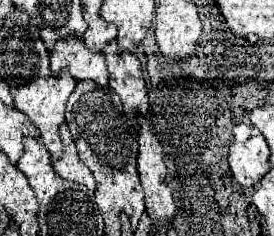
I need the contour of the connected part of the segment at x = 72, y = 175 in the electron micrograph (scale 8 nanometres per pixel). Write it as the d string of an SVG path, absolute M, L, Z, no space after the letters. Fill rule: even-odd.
M66 124L60 126L60 140L62 140L62 144L64 144L64 156L62 156L58 162L54 162L56 174L58 174L60 178L64 178L64 180L78 182L78 184L84 184L86 188L94 190L94 188L96 188L96 186L94 186L96 182L94 182L90 170L88 170L88 168L82 164L82 160L78 158L74 140L72 140Z

